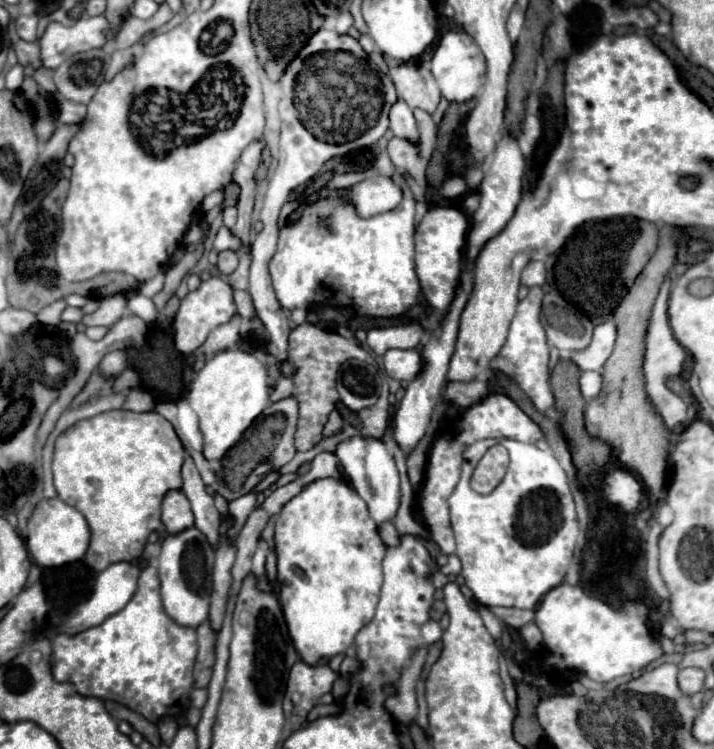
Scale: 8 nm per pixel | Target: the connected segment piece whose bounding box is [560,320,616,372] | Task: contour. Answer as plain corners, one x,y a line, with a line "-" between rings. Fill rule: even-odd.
608,320
594,328
594,338
586,350
562,352
560,356
572,360
582,372
584,370
600,370
604,366
604,362
608,360
608,356
612,354
614,342
616,342
616,324
612,320

